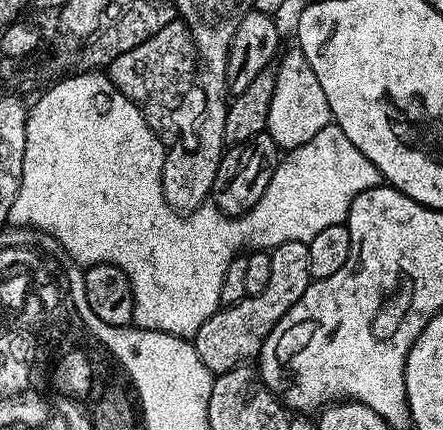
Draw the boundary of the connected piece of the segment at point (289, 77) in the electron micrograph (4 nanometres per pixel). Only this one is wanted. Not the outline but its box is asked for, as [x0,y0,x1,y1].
[266,47,332,151]

